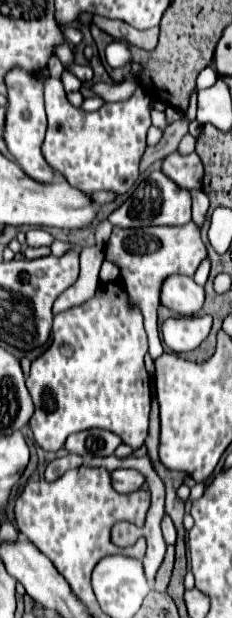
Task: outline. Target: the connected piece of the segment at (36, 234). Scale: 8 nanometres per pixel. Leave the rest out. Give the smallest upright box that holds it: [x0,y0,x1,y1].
[26,228,54,248]

